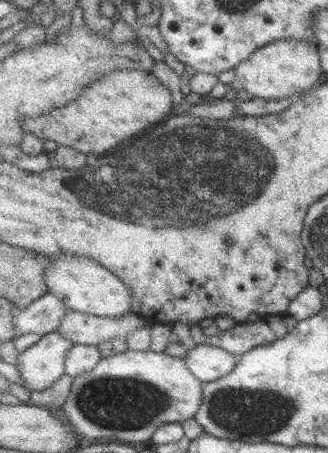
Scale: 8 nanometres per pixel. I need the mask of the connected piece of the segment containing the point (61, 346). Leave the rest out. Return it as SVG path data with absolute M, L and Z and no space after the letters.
M54 331L18 354L17 367L30 392L42 392L54 386L66 374L66 357L76 343Z

